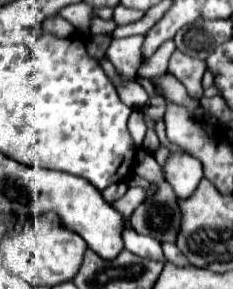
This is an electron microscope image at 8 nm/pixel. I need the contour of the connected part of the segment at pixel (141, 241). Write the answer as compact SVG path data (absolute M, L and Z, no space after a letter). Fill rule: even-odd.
M126 226L124 230L124 248L130 250L132 254L140 256L140 258L150 258L150 260L158 260L158 262L166 262L164 254L162 254L162 246L158 240L150 238L150 236L142 236L136 234L130 226Z

